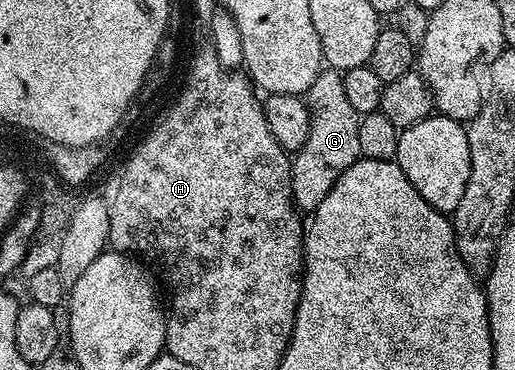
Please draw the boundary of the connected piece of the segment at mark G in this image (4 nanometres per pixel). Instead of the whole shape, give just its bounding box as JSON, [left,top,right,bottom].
[291,67,361,214]

